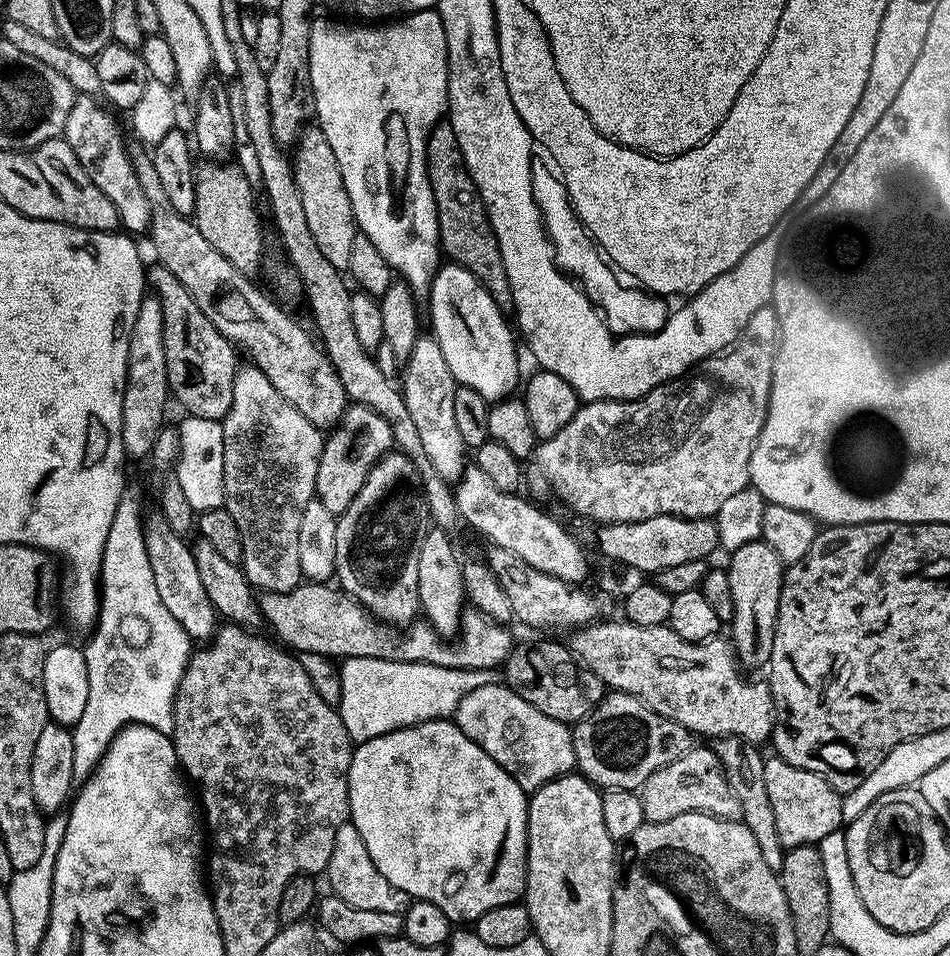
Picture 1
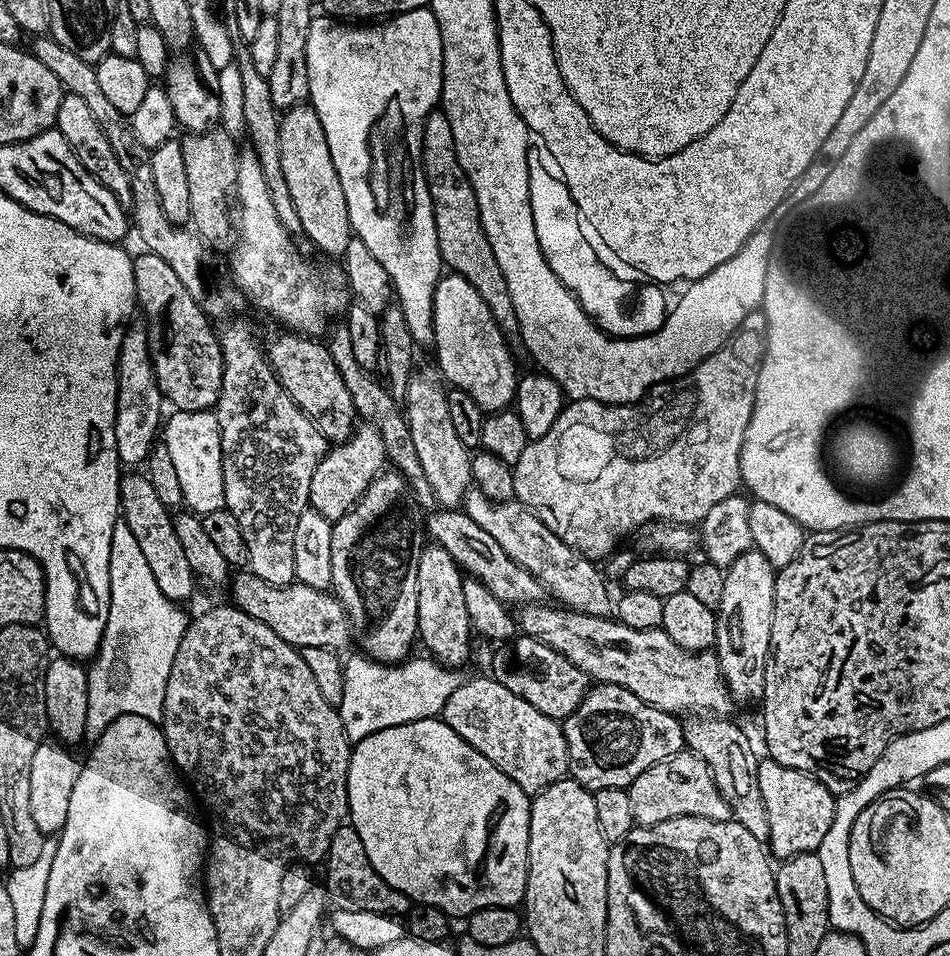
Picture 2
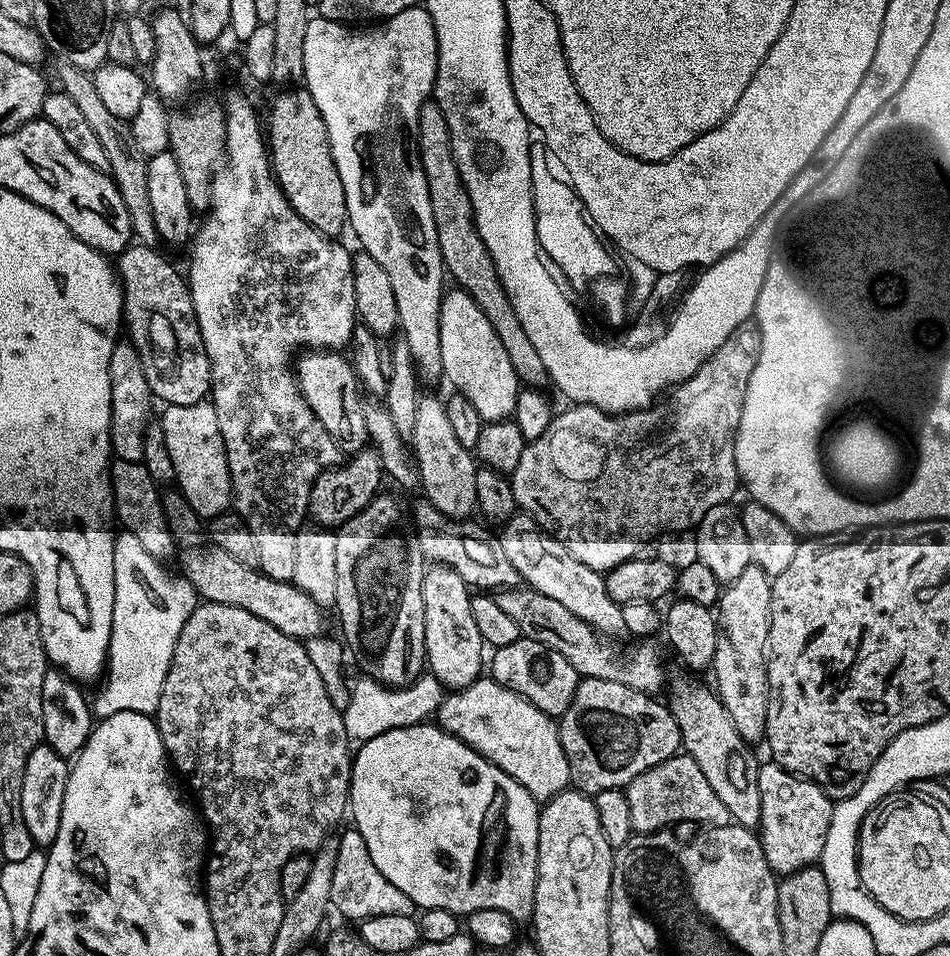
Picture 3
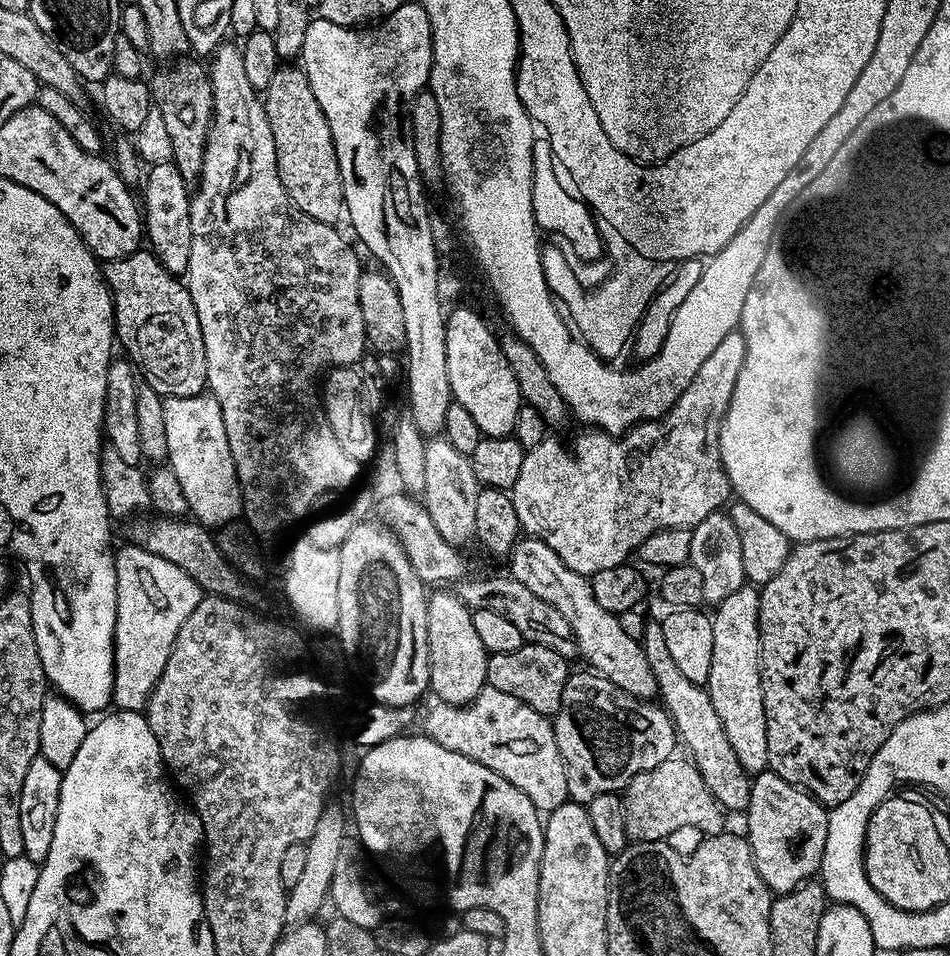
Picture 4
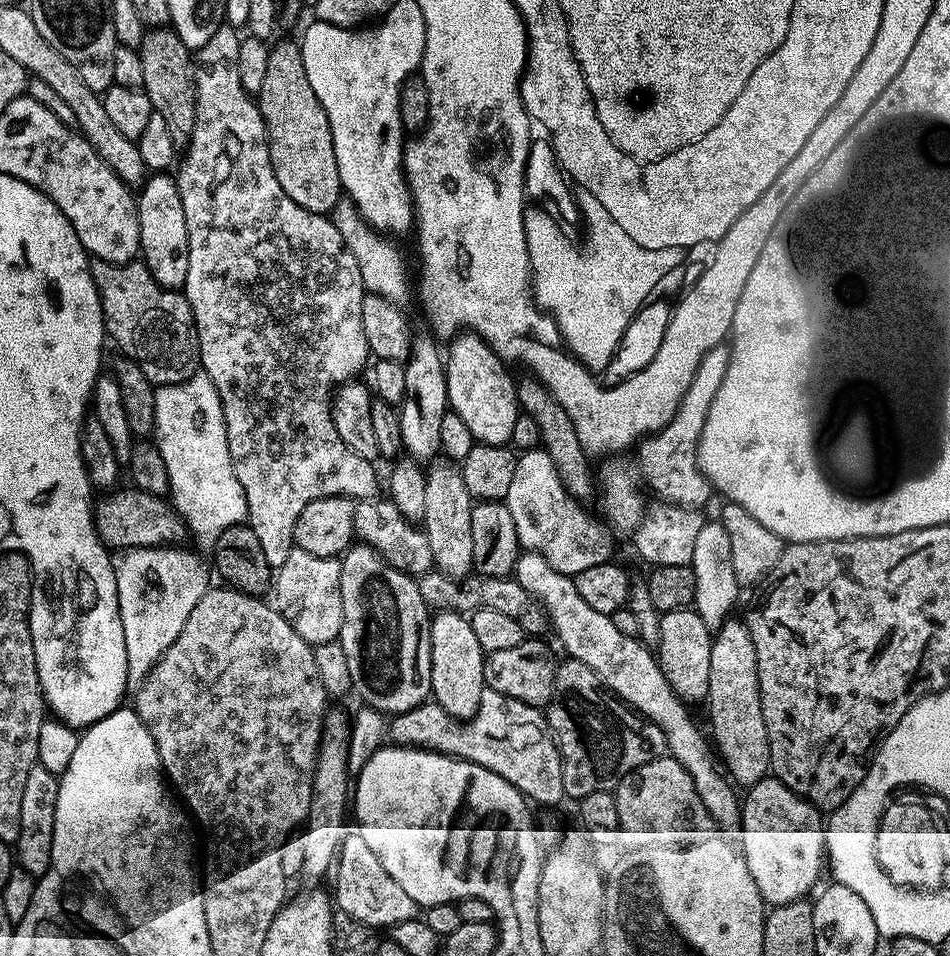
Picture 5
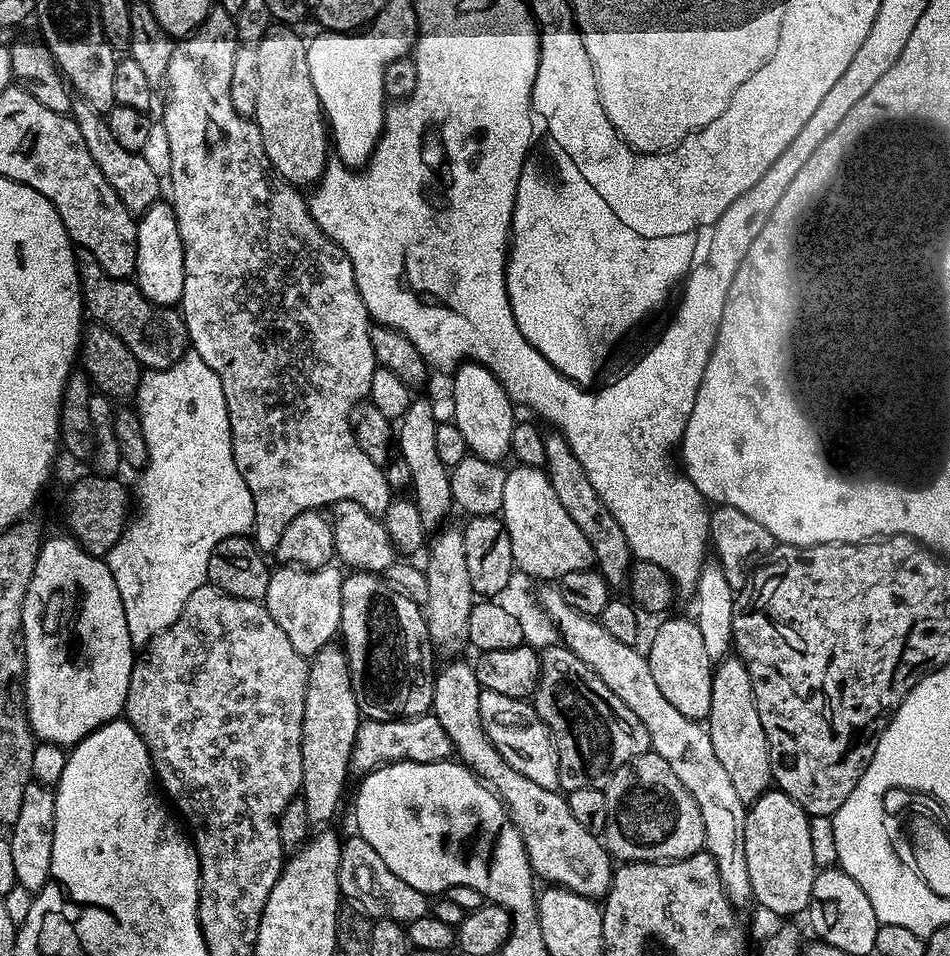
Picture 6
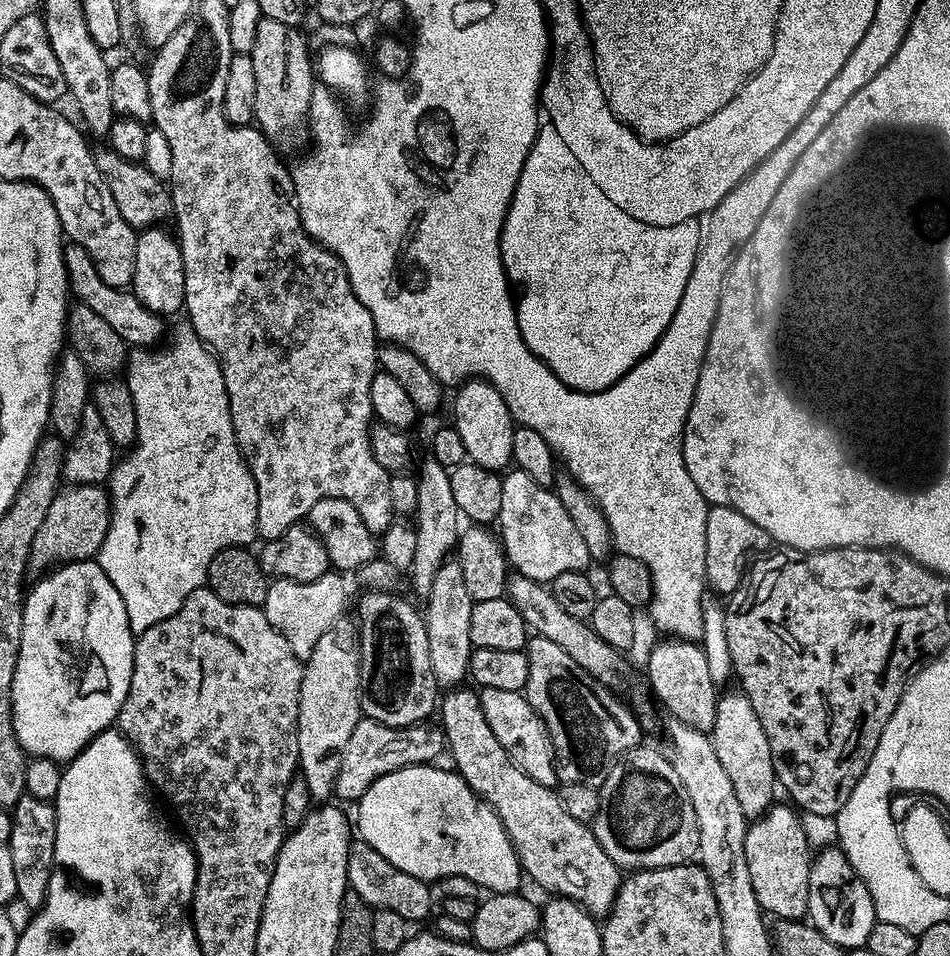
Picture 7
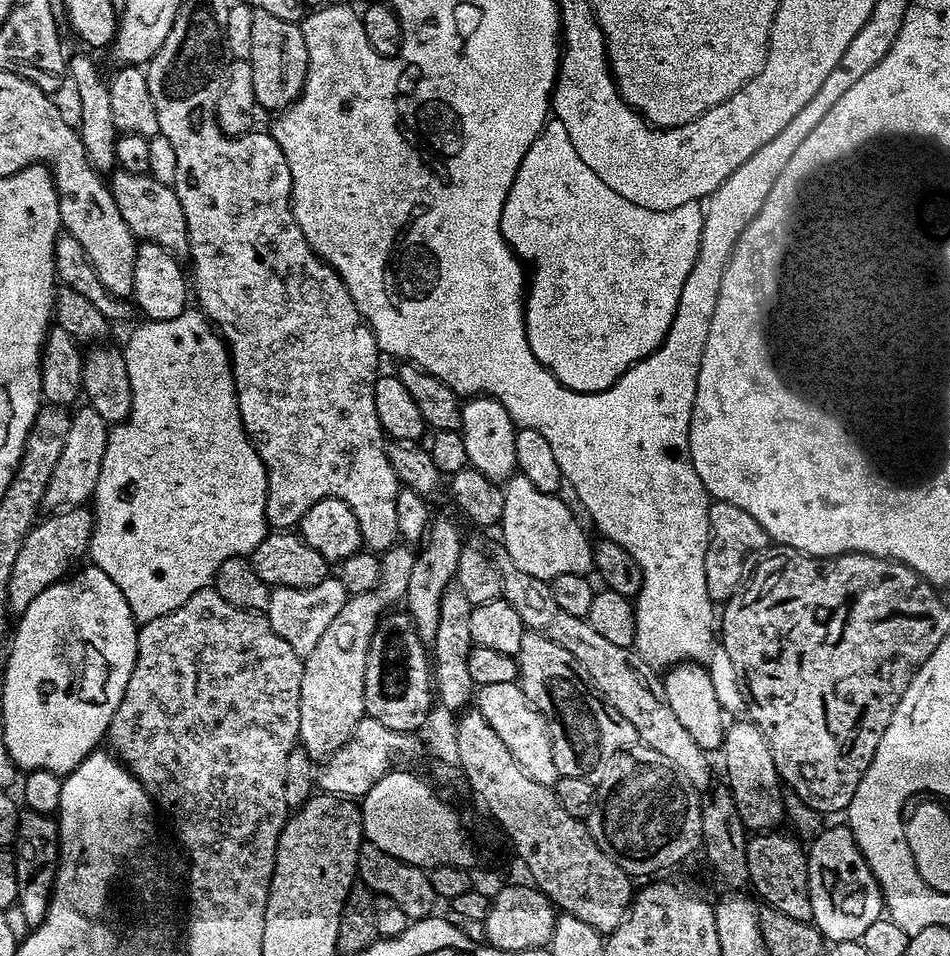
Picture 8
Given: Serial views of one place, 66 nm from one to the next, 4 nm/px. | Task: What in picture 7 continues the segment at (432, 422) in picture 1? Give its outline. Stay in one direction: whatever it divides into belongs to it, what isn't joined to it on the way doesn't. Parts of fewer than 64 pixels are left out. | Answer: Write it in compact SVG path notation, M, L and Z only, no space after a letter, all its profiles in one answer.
M454 558L448 559L434 574L434 586L426 597L428 609L423 609L426 638L430 642L430 666L434 669L437 689L451 690L459 688L469 679L468 667L472 657L472 639L470 638L470 614L473 600L470 590L466 590L466 581L462 579L462 566Z

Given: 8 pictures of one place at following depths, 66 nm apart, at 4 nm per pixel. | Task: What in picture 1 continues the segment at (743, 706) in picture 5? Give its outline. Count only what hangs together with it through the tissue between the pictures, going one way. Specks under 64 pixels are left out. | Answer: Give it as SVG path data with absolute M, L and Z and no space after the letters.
M760 538L733 551L730 558L732 561L726 564L726 571L730 578L730 592L734 594L735 606L730 621L732 627L730 642L736 649L737 657L771 657L786 565L772 547Z

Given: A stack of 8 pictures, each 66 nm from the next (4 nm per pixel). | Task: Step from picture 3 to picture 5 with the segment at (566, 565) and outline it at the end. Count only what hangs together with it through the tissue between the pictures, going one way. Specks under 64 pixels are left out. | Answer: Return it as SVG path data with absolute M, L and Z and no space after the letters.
M521 551L514 578L528 592L529 597L542 609L547 623L556 630L560 644L571 659L582 662L594 670L597 678L629 708L656 724L664 735L667 755L672 756L690 774L698 798L712 816L713 825L735 829L740 822L741 801L737 789L722 771L709 737L700 733L681 697L662 674L660 661L649 645L630 634L622 634L614 626L611 616L600 614L578 594L573 577L554 570L536 552Z

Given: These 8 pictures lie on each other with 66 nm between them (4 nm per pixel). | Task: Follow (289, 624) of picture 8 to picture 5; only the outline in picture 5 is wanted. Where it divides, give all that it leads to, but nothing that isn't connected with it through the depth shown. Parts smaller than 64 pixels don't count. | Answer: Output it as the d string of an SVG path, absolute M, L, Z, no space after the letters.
M294 546L286 554L286 562L282 562L282 566L275 569L270 596L273 596L271 599L274 601L276 611L282 614L282 618L286 618L286 622L290 622L290 626L307 644L319 646L319 644L328 644L331 640L333 643L339 637L342 626L339 559L318 558L318 554L306 554L306 550Z

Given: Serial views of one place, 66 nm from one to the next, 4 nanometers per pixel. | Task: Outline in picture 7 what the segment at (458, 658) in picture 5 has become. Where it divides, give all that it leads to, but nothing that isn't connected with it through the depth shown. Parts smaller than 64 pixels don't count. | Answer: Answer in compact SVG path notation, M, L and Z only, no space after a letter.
M461 686L443 693L438 704L439 727L444 733L447 755L452 755L455 771L498 814L520 859L520 867L540 888L557 897L573 900L597 918L607 917L616 902L622 870L602 850L591 827L562 810L559 791L530 778L506 754L502 742L494 738L490 722L482 710L479 691Z

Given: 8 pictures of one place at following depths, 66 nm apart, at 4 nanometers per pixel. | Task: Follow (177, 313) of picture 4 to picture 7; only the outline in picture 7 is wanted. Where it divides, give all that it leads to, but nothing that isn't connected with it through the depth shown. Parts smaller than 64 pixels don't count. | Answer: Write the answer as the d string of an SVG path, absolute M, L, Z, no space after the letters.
M71 242L65 243L64 261L66 262L66 270L68 271L71 295L75 297L79 303L90 306L90 310L94 310L94 314L99 314L99 316L124 339L125 345L155 345L152 343L164 332L163 326L160 325L163 324L161 317L150 311L149 308L137 298L135 292L128 288L106 286L106 282L102 282L98 278L96 267L90 258L90 254L80 244L73 244Z

